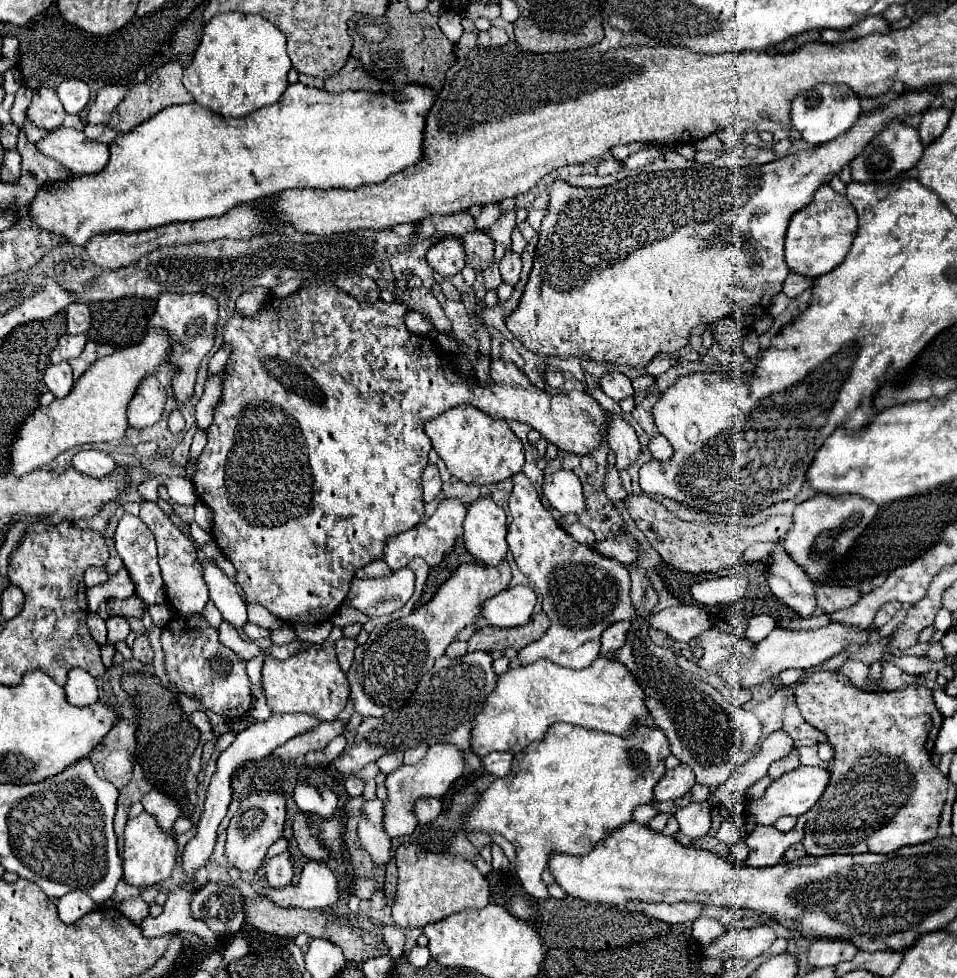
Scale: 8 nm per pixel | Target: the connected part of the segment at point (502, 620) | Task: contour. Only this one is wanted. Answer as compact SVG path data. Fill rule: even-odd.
M512 586L482 604L480 616L498 628L522 626L530 620L536 596L530 586Z

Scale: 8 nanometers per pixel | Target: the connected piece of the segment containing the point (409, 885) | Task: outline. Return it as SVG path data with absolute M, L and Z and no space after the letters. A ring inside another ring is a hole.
M404 842L396 848L394 860L398 864L398 890L392 904L392 918L398 928L422 928L464 908L484 908L488 904L488 880L460 854L432 854L416 844Z

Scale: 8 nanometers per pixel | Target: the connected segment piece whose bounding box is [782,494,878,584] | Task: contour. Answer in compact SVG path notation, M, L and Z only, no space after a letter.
M816 494L794 510L794 528L786 534L782 546L792 556L792 560L808 572L812 582L822 584L830 574L834 562L848 552L854 540L872 522L876 512L878 506L872 504L872 500L864 500L864 496Z

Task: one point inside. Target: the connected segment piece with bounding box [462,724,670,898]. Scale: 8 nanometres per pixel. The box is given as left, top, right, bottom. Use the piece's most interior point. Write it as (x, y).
(566, 792)

